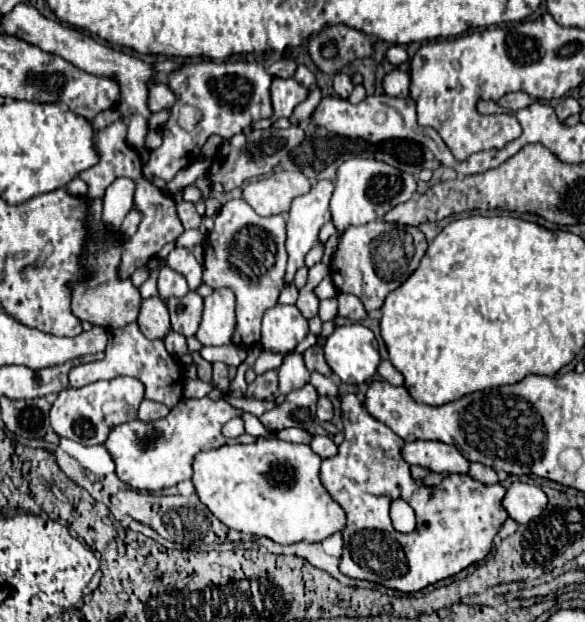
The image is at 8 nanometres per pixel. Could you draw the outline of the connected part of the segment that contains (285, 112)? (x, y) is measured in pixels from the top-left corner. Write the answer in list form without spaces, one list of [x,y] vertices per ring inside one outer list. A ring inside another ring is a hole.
[[[273,78],[271,84],[271,100],[273,100],[273,116],[269,120],[261,120],[250,127],[244,129],[248,134],[253,129],[267,129],[275,120],[279,118],[289,118],[295,110],[297,104],[301,104],[309,96],[309,90],[295,82],[293,78]]]

